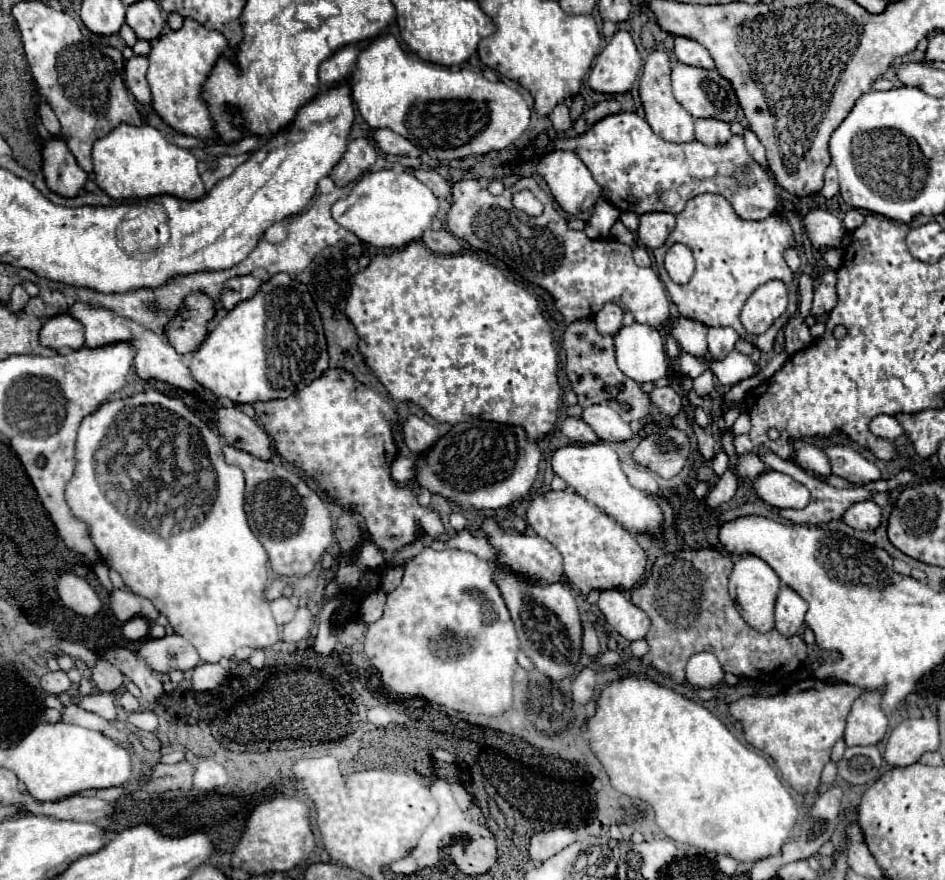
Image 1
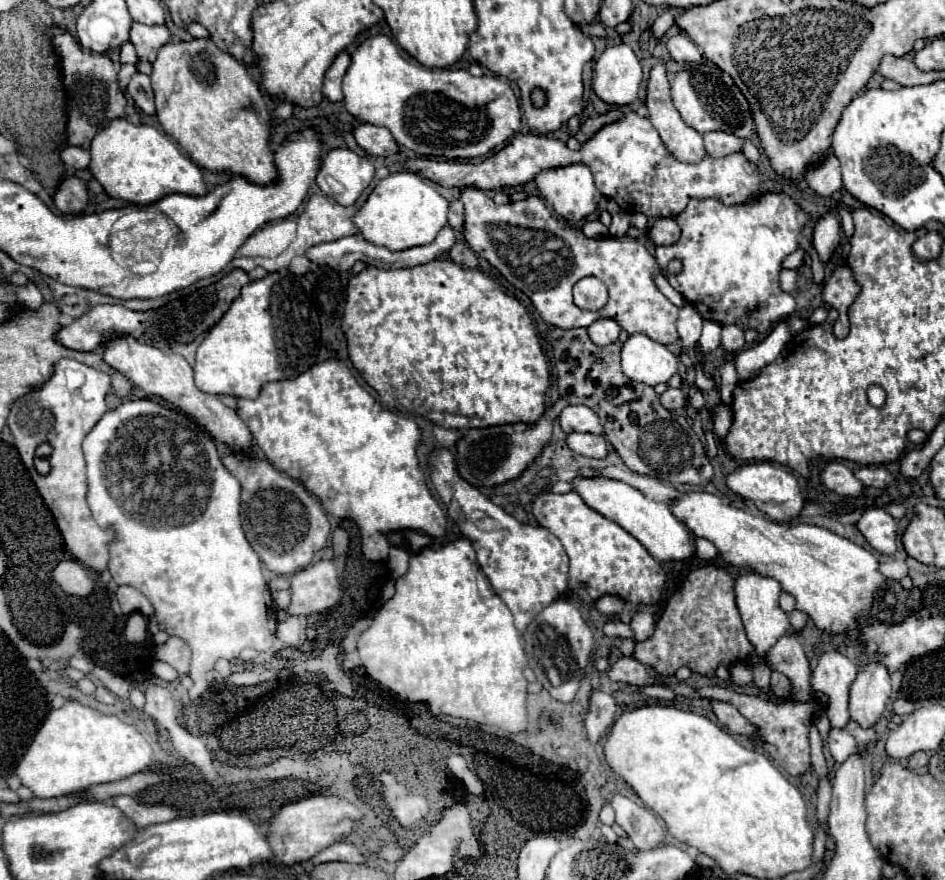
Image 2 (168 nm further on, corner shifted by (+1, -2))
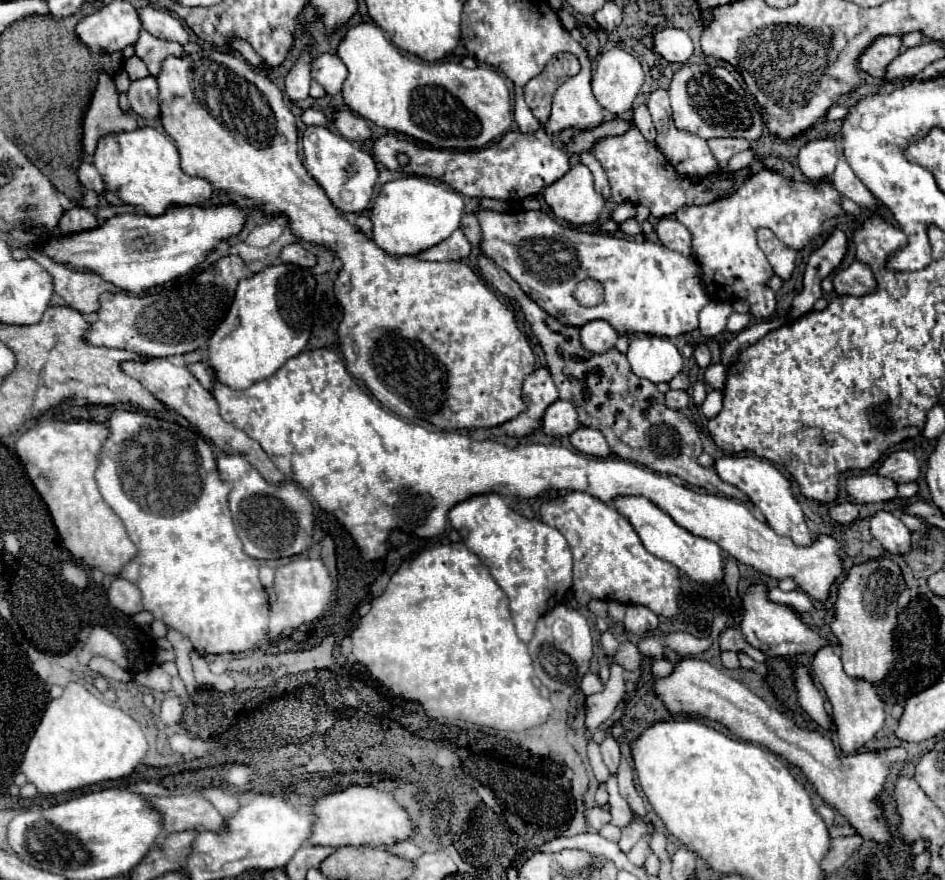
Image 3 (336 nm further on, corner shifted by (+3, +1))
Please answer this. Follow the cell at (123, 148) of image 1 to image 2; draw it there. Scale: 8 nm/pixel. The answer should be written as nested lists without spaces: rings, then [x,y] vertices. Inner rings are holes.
[[[114,119],[94,137],[90,155],[90,173],[110,197],[134,205],[152,205],[170,193],[206,195],[202,169],[184,157],[168,135],[162,135],[152,125],[132,125],[126,119]]]

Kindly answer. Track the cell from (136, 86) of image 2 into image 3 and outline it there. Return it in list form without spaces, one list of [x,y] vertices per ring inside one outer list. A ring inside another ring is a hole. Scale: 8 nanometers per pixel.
[[[152,76],[142,78],[142,80],[134,80],[134,82],[130,84],[128,100],[130,100],[132,110],[134,110],[138,116],[156,118],[156,116],[160,114],[156,96],[158,96],[158,86],[156,86],[156,78],[152,78]]]

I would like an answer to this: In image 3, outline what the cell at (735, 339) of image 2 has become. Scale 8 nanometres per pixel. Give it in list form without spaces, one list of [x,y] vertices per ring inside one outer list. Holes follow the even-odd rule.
[[[732,312],[730,318],[728,318],[728,324],[726,324],[726,330],[732,332],[732,334],[738,334],[738,332],[742,332],[750,322],[752,322],[752,316],[750,316],[750,314]]]

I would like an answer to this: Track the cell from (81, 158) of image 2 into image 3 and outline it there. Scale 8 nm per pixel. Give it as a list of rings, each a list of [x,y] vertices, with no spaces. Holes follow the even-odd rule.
[[[80,162],[80,166],[78,166],[78,178],[84,184],[84,188],[90,188],[90,190],[94,190],[98,194],[104,190],[104,182],[102,182],[98,170],[90,162]]]

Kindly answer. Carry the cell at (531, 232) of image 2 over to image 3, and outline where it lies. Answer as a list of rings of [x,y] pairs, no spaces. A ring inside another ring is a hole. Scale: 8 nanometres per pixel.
[[[476,210],[474,212],[482,230],[480,250],[492,258],[502,270],[506,270],[520,288],[550,316],[566,326],[584,326],[592,320],[606,320],[620,334],[652,334],[676,338],[680,334],[688,334],[698,328],[698,312],[708,302],[706,294],[696,294],[694,286],[694,262],[678,252],[664,248],[662,244],[652,242],[634,242],[626,238],[618,238],[612,234],[588,234],[576,228],[564,228],[544,210],[528,210],[528,212],[496,212],[496,210]],[[584,278],[594,278],[604,286],[604,304],[594,308],[582,308],[572,292],[574,284]]]

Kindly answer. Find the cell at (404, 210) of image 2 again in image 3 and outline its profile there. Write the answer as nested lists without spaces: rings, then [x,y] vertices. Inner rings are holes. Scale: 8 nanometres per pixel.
[[[422,176],[396,178],[386,182],[374,200],[370,212],[372,240],[392,256],[412,256],[442,242],[460,228],[462,212],[462,194],[446,188],[444,184]]]

